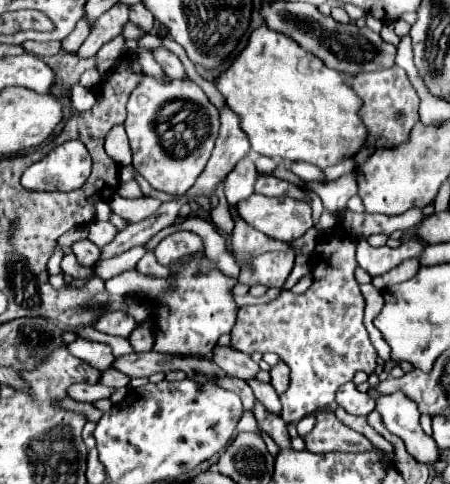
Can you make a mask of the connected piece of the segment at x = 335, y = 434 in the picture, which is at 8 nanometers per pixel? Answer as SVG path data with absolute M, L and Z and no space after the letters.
M323 409L315 413L315 427L305 437L305 447L313 453L329 453L329 451L357 453L357 451L373 449L373 445L361 433L337 421L331 409Z

